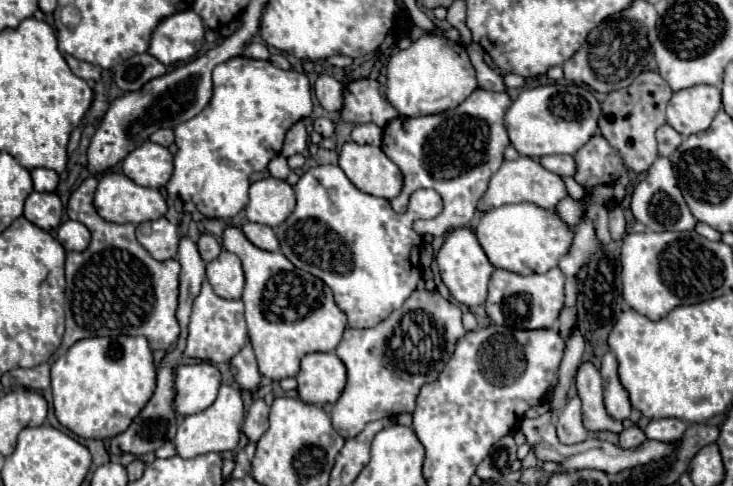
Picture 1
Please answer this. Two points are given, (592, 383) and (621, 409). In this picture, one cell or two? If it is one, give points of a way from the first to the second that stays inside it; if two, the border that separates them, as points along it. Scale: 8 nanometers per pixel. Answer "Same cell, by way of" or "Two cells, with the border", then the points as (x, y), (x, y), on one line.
Two cells, with the border (599, 370), (602, 377), (603, 397), (606, 410), (608, 411), (608, 414), (612, 416), (612, 418), (615, 418), (619, 421), (623, 421), (625, 423)

